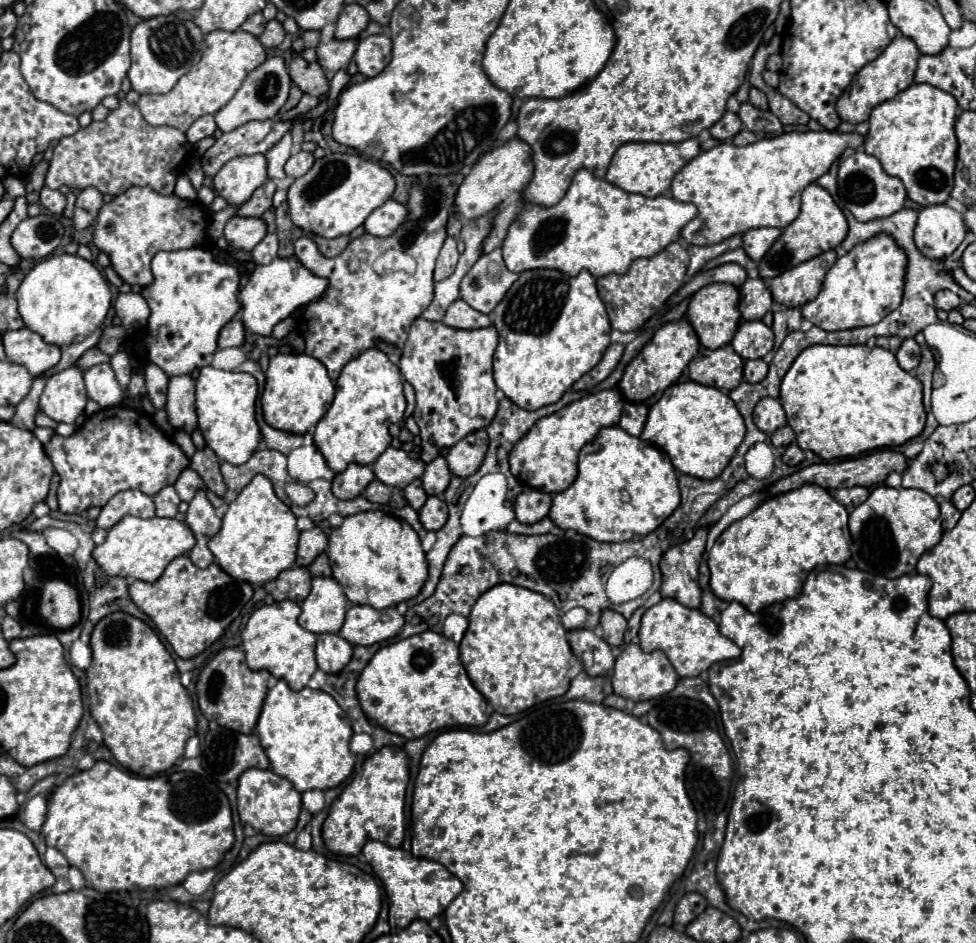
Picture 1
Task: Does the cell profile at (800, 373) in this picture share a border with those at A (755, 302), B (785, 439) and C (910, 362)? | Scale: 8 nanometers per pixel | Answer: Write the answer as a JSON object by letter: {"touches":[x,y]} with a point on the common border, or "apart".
{"A":"apart","B":{"touches":[793,430]},"C":{"touches":[901,366]}}

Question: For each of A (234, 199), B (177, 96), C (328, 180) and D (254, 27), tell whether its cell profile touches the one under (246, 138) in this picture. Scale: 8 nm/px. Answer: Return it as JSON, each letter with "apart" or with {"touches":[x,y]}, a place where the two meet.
{"A":{"touches":[233,158]},"B":"apart","C":"apart","D":"apart"}

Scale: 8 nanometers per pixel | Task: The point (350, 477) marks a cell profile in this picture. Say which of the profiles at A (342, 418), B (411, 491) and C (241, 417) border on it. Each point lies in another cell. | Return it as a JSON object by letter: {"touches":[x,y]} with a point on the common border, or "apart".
{"A":{"touches":[350,464]},"B":"apart","C":"apart"}

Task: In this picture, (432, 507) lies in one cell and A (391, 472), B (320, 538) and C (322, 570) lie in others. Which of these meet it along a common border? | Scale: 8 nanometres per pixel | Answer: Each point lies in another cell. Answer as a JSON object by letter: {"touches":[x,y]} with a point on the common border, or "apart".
{"A":"apart","B":"apart","C":"apart"}

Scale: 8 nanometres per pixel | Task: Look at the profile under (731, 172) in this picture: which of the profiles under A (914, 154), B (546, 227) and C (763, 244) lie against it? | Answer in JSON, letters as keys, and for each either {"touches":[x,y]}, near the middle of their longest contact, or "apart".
{"A":{"touches":[865,139]},"B":{"touches":[685,202]},"C":{"touches":[762,226]}}

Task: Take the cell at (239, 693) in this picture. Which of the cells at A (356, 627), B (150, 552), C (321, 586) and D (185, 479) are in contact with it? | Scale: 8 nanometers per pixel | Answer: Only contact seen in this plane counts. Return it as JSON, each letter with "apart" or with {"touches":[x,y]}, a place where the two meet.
{"A":"apart","B":"apart","C":"apart","D":"apart"}

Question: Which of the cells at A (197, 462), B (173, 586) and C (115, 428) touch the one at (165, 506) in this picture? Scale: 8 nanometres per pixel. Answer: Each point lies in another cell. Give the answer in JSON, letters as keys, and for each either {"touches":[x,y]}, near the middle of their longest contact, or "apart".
{"A":"apart","B":"apart","C":{"touches":[163,488]}}

